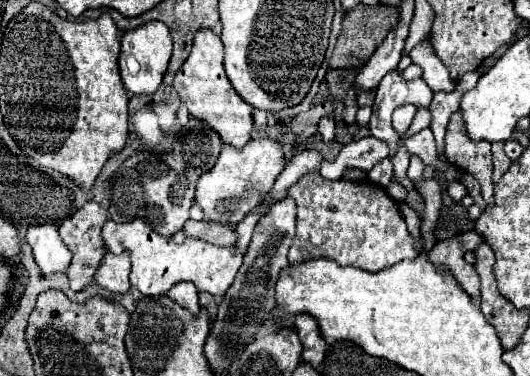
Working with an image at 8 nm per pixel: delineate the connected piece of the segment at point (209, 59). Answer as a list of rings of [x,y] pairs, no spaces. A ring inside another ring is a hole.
[[[199,30],[193,40],[193,50],[187,62],[175,74],[173,86],[177,94],[187,102],[191,118],[203,120],[221,136],[223,144],[231,144],[237,150],[243,148],[253,138],[253,106],[243,102],[227,82],[223,70],[223,42],[211,30]]]

